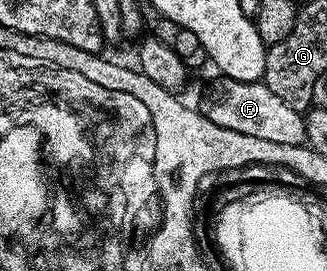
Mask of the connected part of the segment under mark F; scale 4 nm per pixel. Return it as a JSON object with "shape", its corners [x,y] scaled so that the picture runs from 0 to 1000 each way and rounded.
{"shape":[[[673,280],[627,336],[630,354],[602,387],[606,413],[661,465],[713,491],[768,498],[786,520],[856,528],[884,546],[936,531],[930,421],[878,391],[804,299],[737,299]]]}

